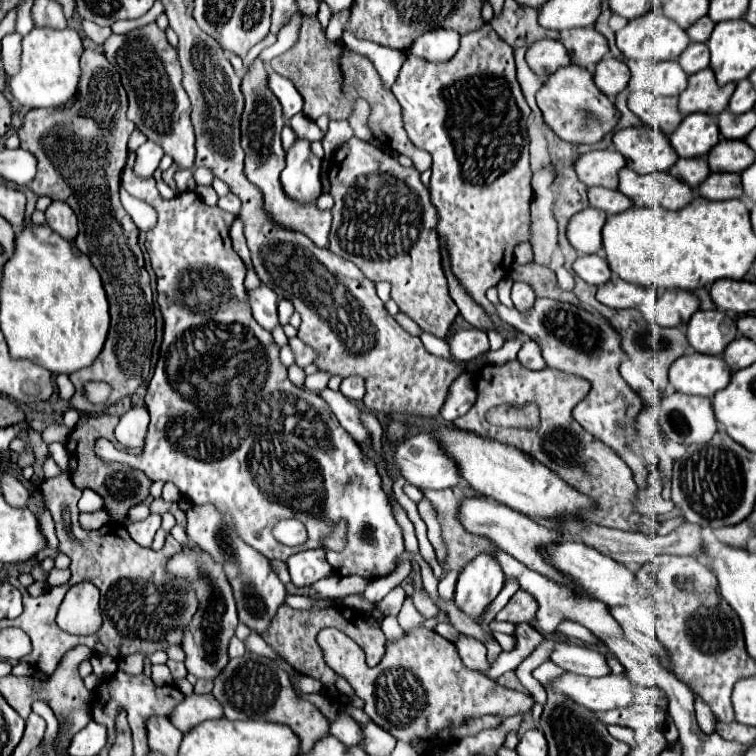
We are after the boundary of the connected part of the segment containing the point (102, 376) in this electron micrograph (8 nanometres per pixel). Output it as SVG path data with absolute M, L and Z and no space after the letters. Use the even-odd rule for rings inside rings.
M85 49L81 55L81 79L77 93L61 107L55 109L31 109L23 125L19 129L21 147L31 151L37 157L37 177L27 185L37 195L51 195L51 199L61 199L71 205L79 219L79 235L75 239L75 245L81 253L85 253L93 267L99 271L103 279L103 287L107 291L109 307L111 307L111 329L105 341L103 351L93 361L93 365L79 369L69 375L71 383L75 385L75 395L71 397L71 405L83 413L101 413L103 409L115 405L125 395L133 395L135 389L149 377L149 365L151 365L151 349L155 343L155 317L153 317L153 293L149 285L149 273L145 271L143 253L137 245L139 229L129 217L129 213L123 209L119 201L119 179L121 171L125 167L127 159L127 141L131 133L135 131L135 123L127 119L127 93L121 85L121 77L117 69L109 63L105 53L99 49ZM87 381L105 381L113 387L113 393L109 401L101 407L95 407L83 397L83 383Z

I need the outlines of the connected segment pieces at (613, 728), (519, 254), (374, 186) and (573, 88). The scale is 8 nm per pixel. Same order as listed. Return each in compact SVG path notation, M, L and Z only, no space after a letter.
M609 725L607 731L609 731L615 739L621 739L621 741L625 741L625 743L629 743L629 745L635 745L633 731L631 731L631 729L627 729L627 727L619 727L619 725Z
M521 243L515 249L515 261L517 263L531 263L533 261L533 251L531 251L531 243Z
M349 139L345 147L337 151L335 169L331 171L329 179L329 193L335 199L329 249L335 255L353 261L369 281L389 281L391 299L399 305L401 313L409 315L421 329L445 339L453 327L455 317L459 315L459 309L449 297L447 279L441 269L437 241L437 209L431 203L429 189L419 179L419 171L415 167L403 167L393 155L377 149L367 141Z
M567 65L553 73L537 93L537 105L543 113L545 123L569 143L597 143L609 133L617 121L619 111L615 105L595 87L593 75L577 65Z

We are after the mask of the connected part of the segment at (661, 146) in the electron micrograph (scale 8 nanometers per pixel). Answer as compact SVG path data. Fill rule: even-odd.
M647 125L617 131L613 135L613 145L625 157L627 167L641 175L669 171L679 159L669 139Z

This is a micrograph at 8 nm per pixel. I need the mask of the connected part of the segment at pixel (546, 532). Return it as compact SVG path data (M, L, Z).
M475 495L475 497L465 497L461 501L459 523L465 527L467 533L489 539L499 549L505 549L505 553L511 553L513 557L517 557L521 563L529 565L531 569L547 573L549 577L557 577L557 581L565 581L565 577L561 577L561 573L553 573L553 569L549 569L549 565L545 565L545 561L541 561L541 555L533 549L533 545L537 545L537 543L541 545L541 541L557 541L557 537L561 537L561 535L555 535L551 529L535 523L527 515L523 515L507 505L501 505L499 501L495 501L491 497Z

